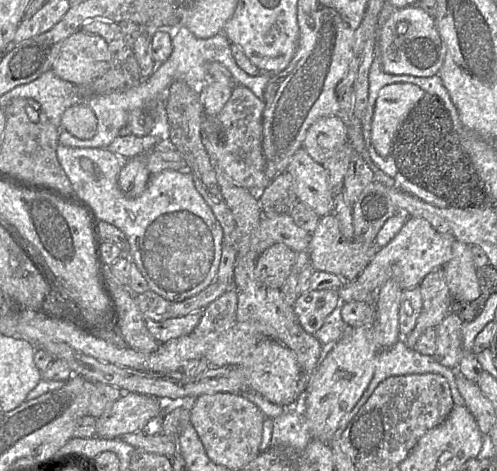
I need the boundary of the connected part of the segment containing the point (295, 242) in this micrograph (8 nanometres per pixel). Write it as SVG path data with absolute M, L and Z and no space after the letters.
M289 214L262 215L251 240L251 249L259 256L272 245L283 243L295 252L308 251L311 234L297 226Z

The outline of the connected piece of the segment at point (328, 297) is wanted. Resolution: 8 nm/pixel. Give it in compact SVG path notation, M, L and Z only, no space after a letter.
M309 290L298 296L293 306L295 316L304 331L314 335L339 300L337 290Z

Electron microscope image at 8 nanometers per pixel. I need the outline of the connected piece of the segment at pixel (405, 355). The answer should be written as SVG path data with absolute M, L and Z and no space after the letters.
M400 338L397 343L387 349L381 349L375 358L375 371L371 382L353 409L340 421L334 439L339 440L347 425L356 416L359 409L367 402L376 387L392 376L434 373L443 376L449 383L454 405L465 406L465 401L456 385L457 371L442 366L433 356L422 355L406 346Z

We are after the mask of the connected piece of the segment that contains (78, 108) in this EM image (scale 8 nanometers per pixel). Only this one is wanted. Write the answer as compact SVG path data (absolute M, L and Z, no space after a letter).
M76 104L69 107L61 118L61 129L81 140L94 137L97 128L97 118L92 109L86 104Z

